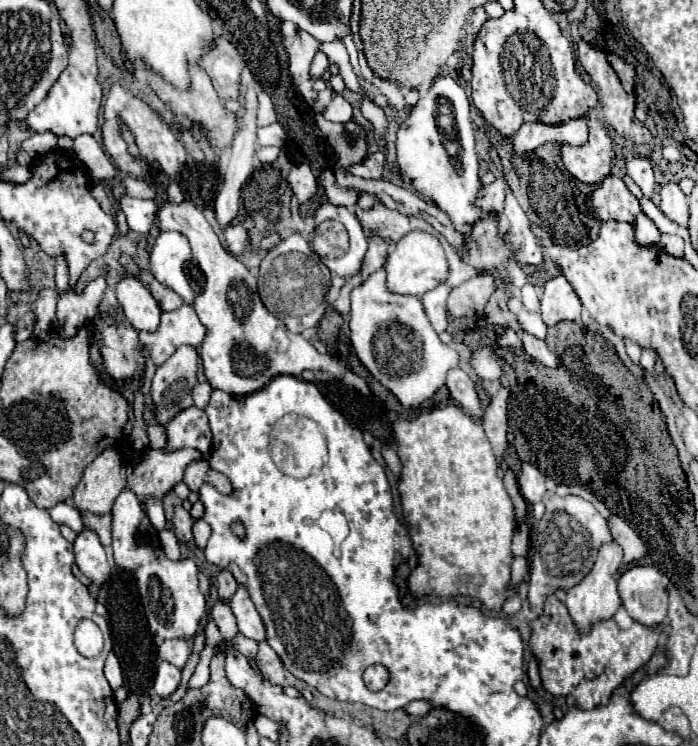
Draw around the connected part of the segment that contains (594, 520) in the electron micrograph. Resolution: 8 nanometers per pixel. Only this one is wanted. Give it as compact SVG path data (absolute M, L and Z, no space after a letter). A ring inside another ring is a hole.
M552 491L544 493L542 503L546 505L544 517L538 521L532 535L532 563L530 563L530 581L528 581L528 601L536 615L542 613L544 599L556 589L570 589L584 579L592 569L596 551L600 545L612 541L608 521L582 497L566 495L560 497Z

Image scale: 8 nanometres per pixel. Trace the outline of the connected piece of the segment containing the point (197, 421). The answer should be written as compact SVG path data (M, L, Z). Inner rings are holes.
M198 407L184 409L166 425L166 451L192 447L209 459L211 446L212 435L208 427L208 417Z

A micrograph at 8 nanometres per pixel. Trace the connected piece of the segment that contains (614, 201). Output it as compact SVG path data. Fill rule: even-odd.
M608 175L604 177L598 187L588 195L588 217L606 221L626 221L634 223L636 215L642 211L638 199L630 193L620 177Z

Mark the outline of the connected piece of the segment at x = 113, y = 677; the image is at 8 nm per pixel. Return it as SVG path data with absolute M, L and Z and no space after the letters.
M110 653L108 659L106 659L104 675L106 675L106 679L108 679L108 683L110 683L112 689L118 689L122 685L122 669L120 669L120 663L118 663L118 659L116 659L114 653Z

